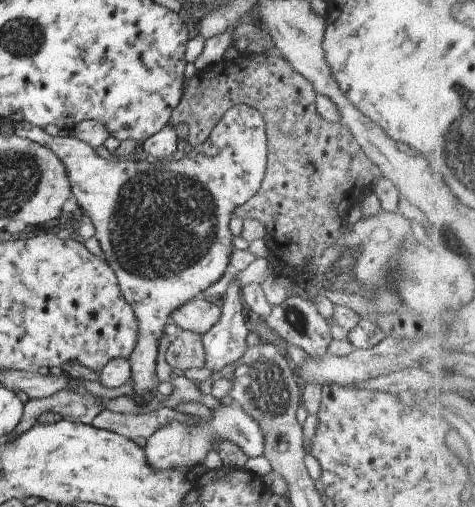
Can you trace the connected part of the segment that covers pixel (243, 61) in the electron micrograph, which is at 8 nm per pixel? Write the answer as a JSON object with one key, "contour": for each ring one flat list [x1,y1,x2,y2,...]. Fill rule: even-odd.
{"contour":[[277,53,271,54,245,54,232,60,221,59,218,63,210,64,206,66,204,70,195,70,193,76,187,83,186,89,183,91,179,104,173,109,171,116,169,117,168,124,174,126,180,122,188,126,188,136,186,138,187,148,196,147,202,144,208,137,208,134,212,131,212,128,217,124,217,121,222,117,222,114,232,105,247,105,248,107,254,108,262,116,263,122,265,123,265,138,266,138,266,161,265,161,265,172,259,187,259,190,250,198,244,205,238,206,233,211,233,216,238,219,253,219,256,220,260,225,266,229,266,241,269,245,269,251,273,252,272,268,274,268,274,274,282,274,291,279,291,288,287,292,287,296,297,295,302,299,308,299,313,302,313,298,320,294,320,286,316,283,316,274,312,272,306,272,303,268,308,262,316,262,323,251,329,248,338,238,342,235,342,227,346,224,345,218,347,211,352,204,360,203,364,197,364,194,368,192,374,181,378,181,380,178,381,170,369,160,369,158,362,152,360,146,354,141,351,133,339,122,328,123,324,121,315,112,315,96,316,93,313,87,310,85,308,80,305,80,297,71,294,71,288,62,281,58]]}

